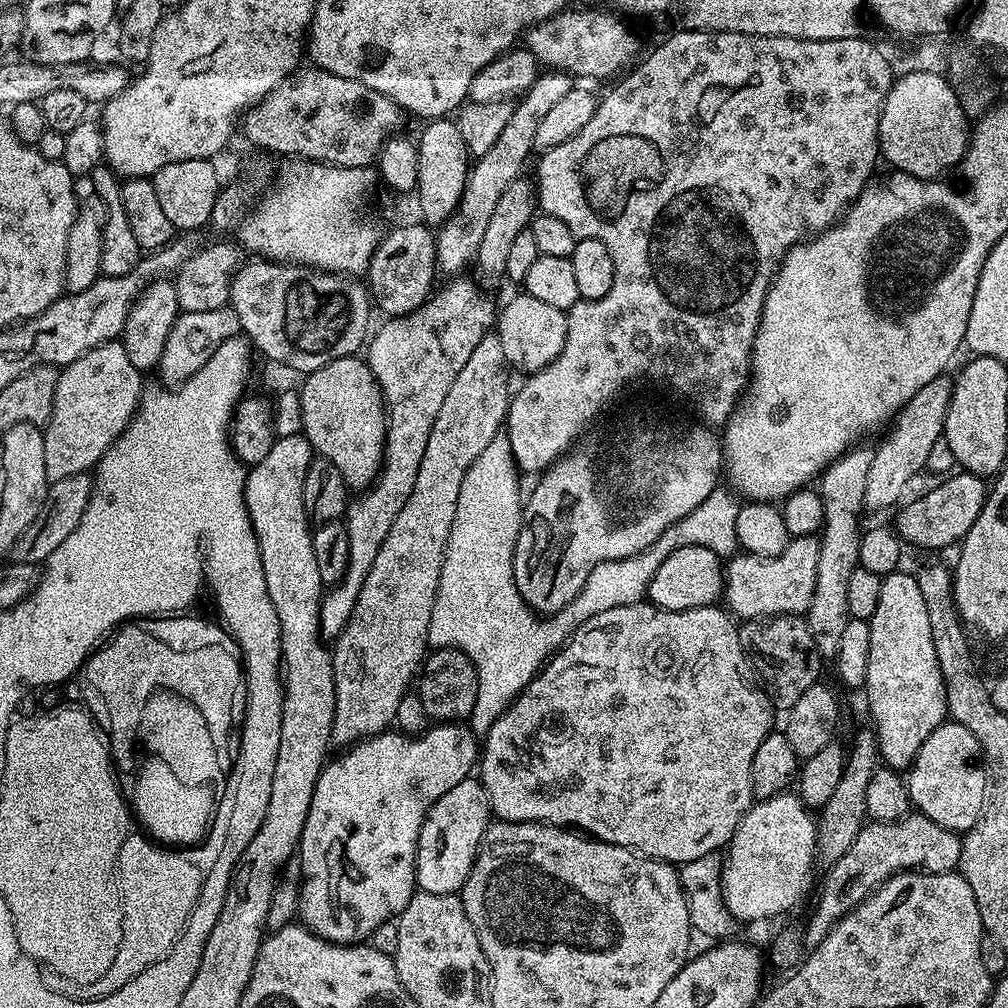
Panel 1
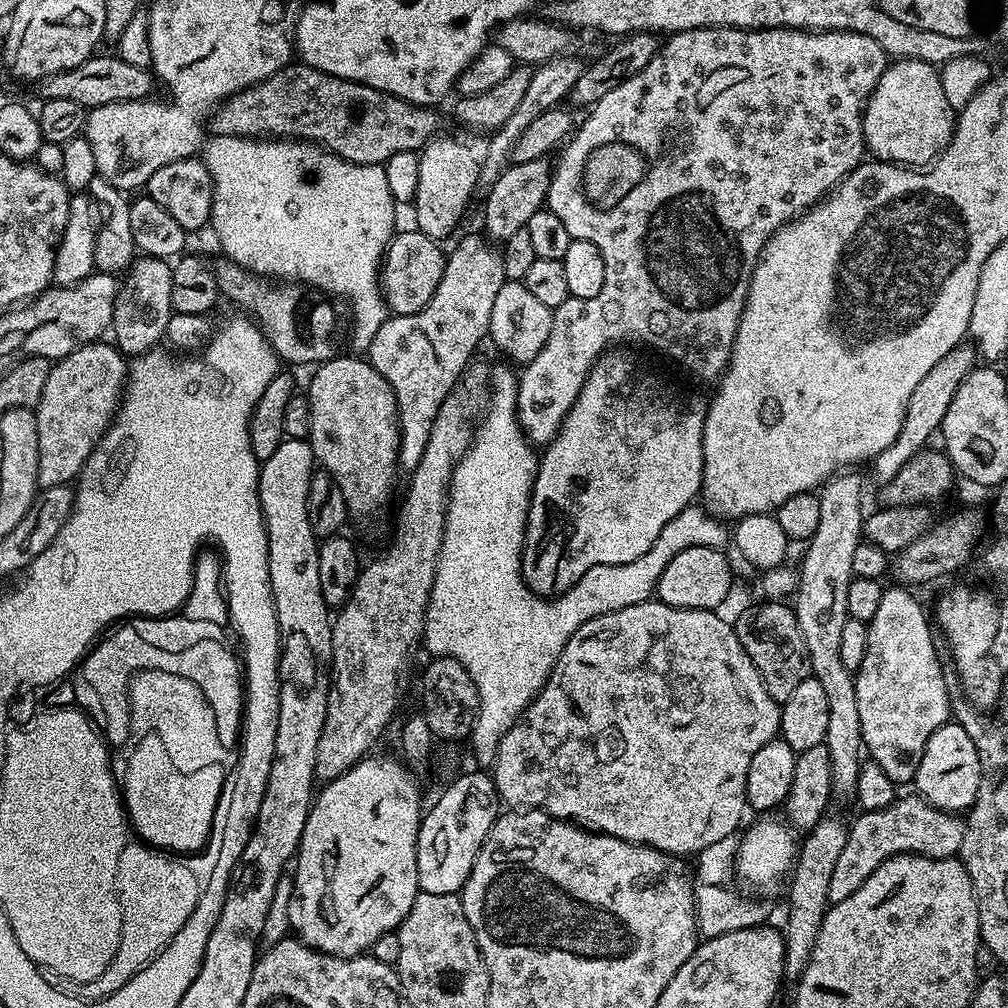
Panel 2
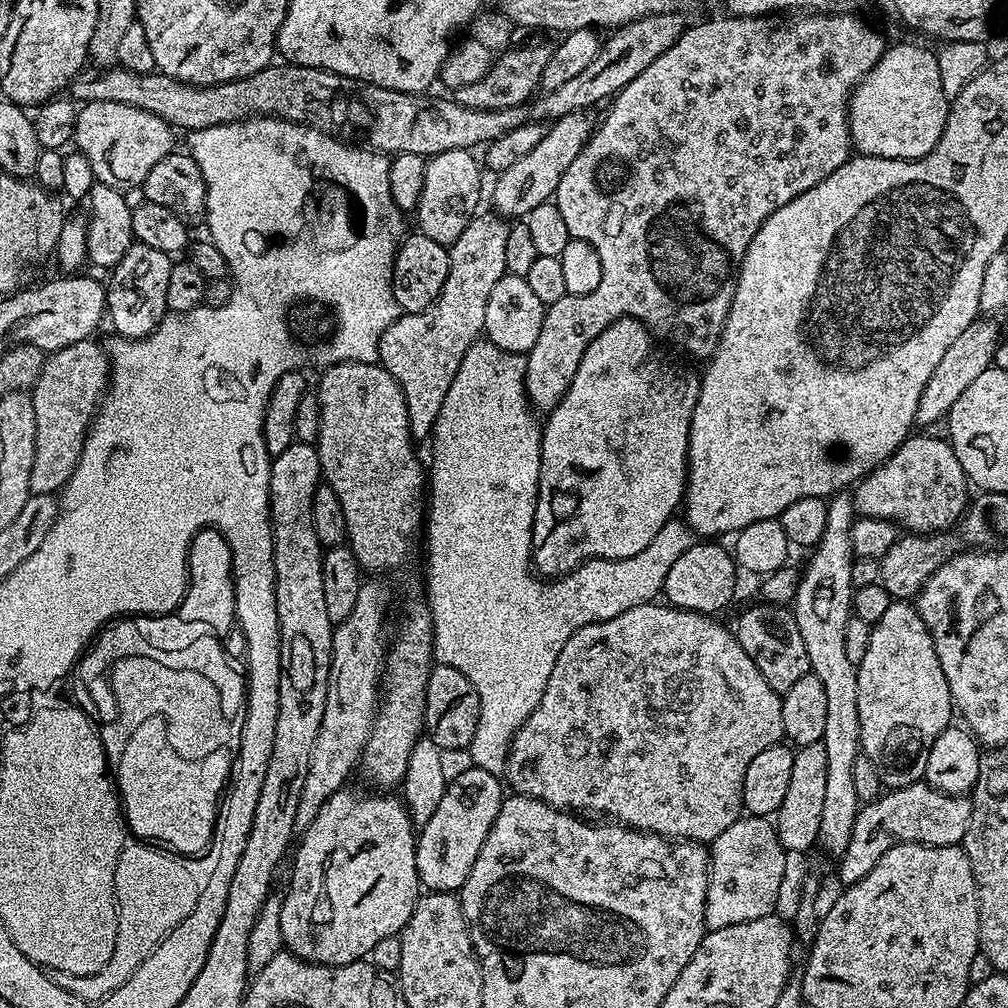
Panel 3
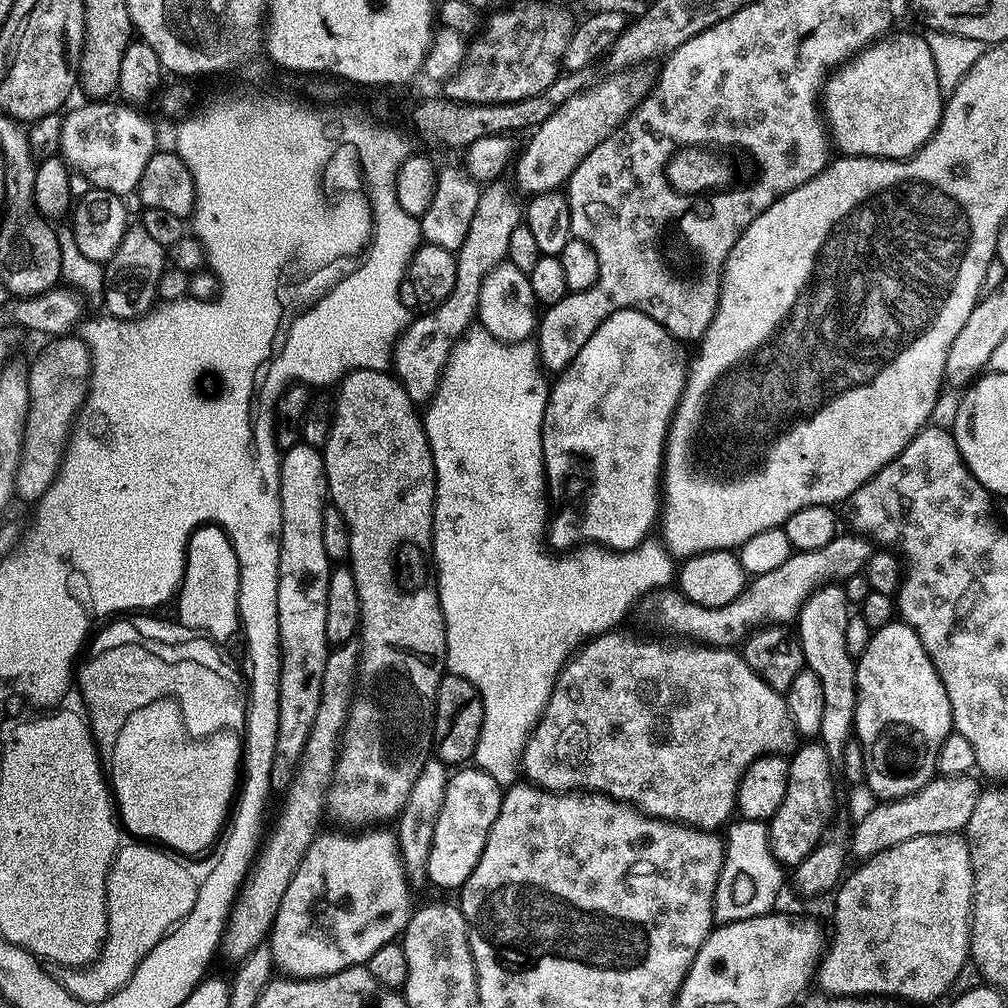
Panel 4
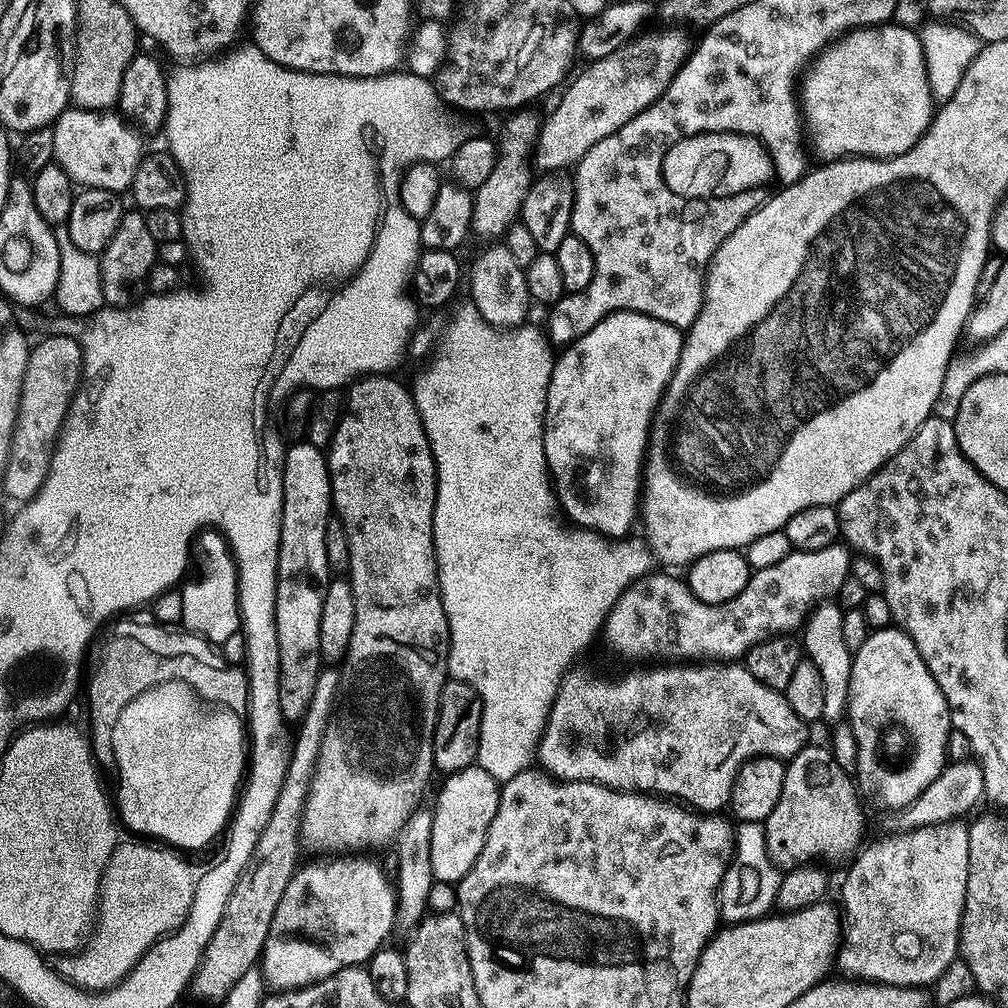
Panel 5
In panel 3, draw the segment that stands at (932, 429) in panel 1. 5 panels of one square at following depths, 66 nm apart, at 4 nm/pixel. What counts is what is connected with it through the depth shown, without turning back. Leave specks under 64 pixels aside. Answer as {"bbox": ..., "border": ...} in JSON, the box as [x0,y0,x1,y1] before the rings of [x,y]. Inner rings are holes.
{"bbox":[915,318,998,426],"border":[[[977,318],[954,338],[954,346],[946,349],[938,366],[934,366],[934,374],[930,374],[930,382],[922,390],[922,396],[918,398],[918,410],[916,411],[915,423],[926,426],[930,422],[938,422],[945,419],[948,412],[958,402],[958,397],[965,392],[966,386],[982,374],[982,370],[993,367],[998,339],[996,340],[996,324],[992,318]]]}

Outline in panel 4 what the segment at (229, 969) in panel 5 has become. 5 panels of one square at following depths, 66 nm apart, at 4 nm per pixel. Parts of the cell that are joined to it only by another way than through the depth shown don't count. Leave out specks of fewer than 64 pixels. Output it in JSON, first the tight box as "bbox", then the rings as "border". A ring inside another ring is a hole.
{"bbox":[222,642,361,961],"border":[[[347,642],[333,647],[328,653],[326,674],[322,674],[322,698],[318,702],[318,714],[314,714],[314,726],[310,726],[310,734],[306,738],[300,769],[296,771],[292,784],[286,789],[288,798],[276,822],[276,830],[269,840],[267,837],[255,861],[254,871],[247,879],[246,887],[237,904],[232,907],[232,915],[228,918],[222,946],[233,956],[233,961],[243,960],[250,950],[256,948],[257,944],[265,939],[278,914],[282,894],[286,894],[286,886],[290,886],[290,878],[294,878],[306,850],[318,835],[316,827],[324,816],[324,804],[326,808],[330,800],[338,753],[352,711],[354,693],[358,688],[361,649],[359,643]]]}

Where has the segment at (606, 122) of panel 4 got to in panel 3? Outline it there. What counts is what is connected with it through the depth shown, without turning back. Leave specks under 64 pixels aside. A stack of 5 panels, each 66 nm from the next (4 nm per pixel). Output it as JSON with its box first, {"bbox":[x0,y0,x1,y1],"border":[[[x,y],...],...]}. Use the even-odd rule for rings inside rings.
{"bbox":[492,112,594,220],"border":[[[574,112],[553,121],[547,127],[541,142],[525,158],[514,162],[514,165],[497,175],[492,190],[493,211],[497,215],[507,220],[527,217],[530,210],[547,203],[555,195],[562,174],[570,168],[594,131],[593,123],[588,117],[586,112]]]}

